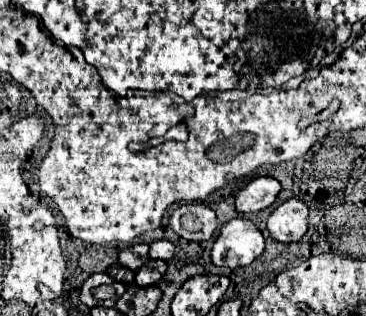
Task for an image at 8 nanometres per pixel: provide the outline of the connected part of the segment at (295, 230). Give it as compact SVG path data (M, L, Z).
M288 199L268 217L270 237L280 243L300 241L308 231L308 207L300 199Z

